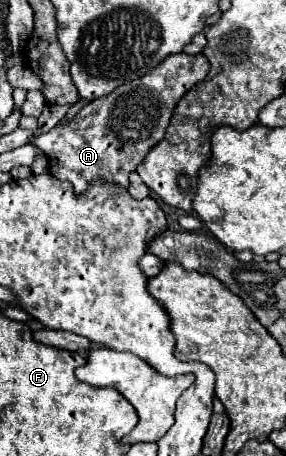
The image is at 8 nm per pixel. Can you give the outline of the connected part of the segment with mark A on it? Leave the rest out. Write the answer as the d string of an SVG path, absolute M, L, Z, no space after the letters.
M181 52L167 56L145 76L115 88L109 96L89 102L69 124L59 122L51 132L33 138L31 144L47 154L49 172L59 180L71 182L77 196L97 180L127 188L129 174L163 140L177 102L197 82L205 80L207 72L209 60L203 54L189 56Z

